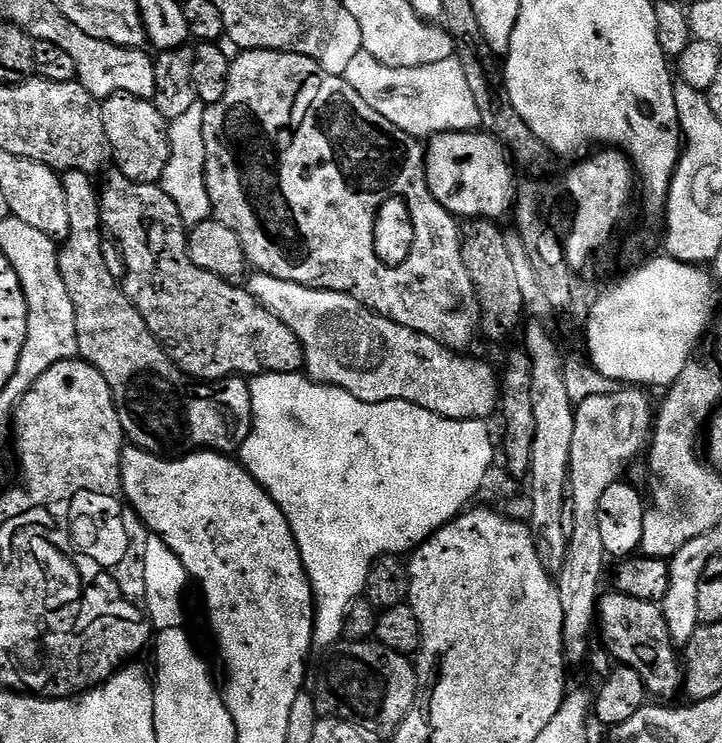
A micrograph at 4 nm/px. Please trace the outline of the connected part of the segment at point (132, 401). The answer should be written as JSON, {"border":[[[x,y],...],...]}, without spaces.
{"border":[[[71,171],[63,173],[62,179],[68,195],[70,234],[68,239],[63,241],[58,255],[62,282],[66,282],[66,290],[74,302],[76,311],[79,355],[94,365],[106,378],[112,396],[116,399],[116,407],[120,409],[120,421],[125,437],[135,447],[157,454],[191,454],[201,450],[225,454],[239,453],[252,429],[252,399],[248,380],[239,375],[211,382],[194,380],[168,357],[156,335],[148,329],[142,314],[128,299],[117,277],[116,280],[112,277],[112,272],[104,261],[105,237],[102,235],[100,220],[100,192],[97,185],[96,188],[92,185],[93,177],[86,172]]]}

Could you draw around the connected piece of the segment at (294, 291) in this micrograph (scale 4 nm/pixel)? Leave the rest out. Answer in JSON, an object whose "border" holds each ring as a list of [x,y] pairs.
{"border":[[[252,274],[247,277],[246,287],[248,293],[256,299],[259,304],[269,308],[270,311],[286,326],[290,326],[290,330],[294,333],[300,344],[304,347],[306,353],[306,372],[311,379],[318,384],[335,384],[336,387],[346,390],[350,394],[354,394],[354,398],[358,398],[362,402],[370,402],[377,404],[378,402],[390,402],[391,400],[405,400],[411,404],[422,406],[426,410],[430,410],[439,416],[445,416],[451,420],[483,420],[489,419],[488,415],[492,411],[497,411],[498,405],[502,400],[502,388],[498,383],[498,372],[491,368],[488,364],[483,364],[480,360],[467,360],[467,355],[457,354],[450,348],[445,348],[436,340],[431,340],[429,336],[418,334],[414,330],[410,330],[401,324],[395,324],[389,316],[380,316],[377,312],[373,312],[363,304],[361,300],[355,300],[351,294],[347,292],[331,292],[330,290],[322,290],[321,288],[307,288],[301,284],[295,284],[289,280],[282,278],[274,278],[273,276],[265,276],[263,274]]]}

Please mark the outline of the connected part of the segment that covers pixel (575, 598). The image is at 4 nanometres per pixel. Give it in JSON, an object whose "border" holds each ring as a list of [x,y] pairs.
{"border":[[[626,386],[620,394],[598,394],[586,398],[575,405],[574,440],[570,446],[570,462],[567,487],[570,489],[570,539],[564,564],[558,571],[558,587],[564,598],[564,654],[569,665],[580,664],[588,656],[588,635],[594,632],[598,620],[598,601],[602,595],[600,588],[599,556],[602,556],[604,543],[598,526],[600,499],[610,486],[621,479],[624,467],[645,451],[654,427],[654,404],[648,401],[643,387]]]}

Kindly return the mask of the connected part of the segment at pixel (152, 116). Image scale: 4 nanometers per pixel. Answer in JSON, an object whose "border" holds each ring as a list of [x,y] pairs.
{"border":[[[119,92],[103,101],[102,120],[106,122],[115,167],[123,176],[139,184],[156,184],[163,178],[172,149],[168,141],[169,125],[152,100]]]}

